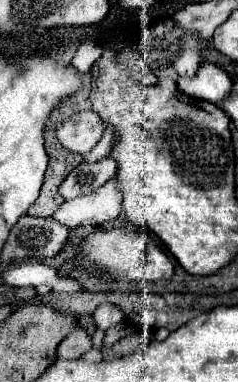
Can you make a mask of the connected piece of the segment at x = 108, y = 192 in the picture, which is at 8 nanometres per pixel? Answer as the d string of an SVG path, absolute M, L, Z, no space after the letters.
M115 178L109 180L101 190L65 202L53 218L69 230L77 226L103 226L113 222L121 212L121 194L117 190Z

